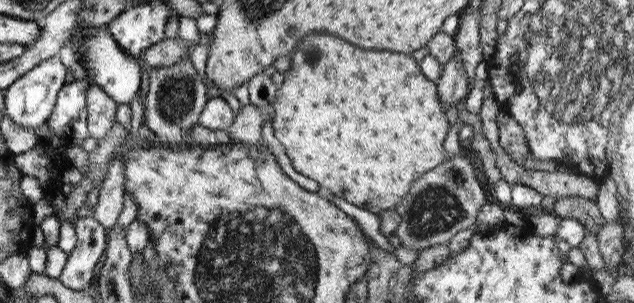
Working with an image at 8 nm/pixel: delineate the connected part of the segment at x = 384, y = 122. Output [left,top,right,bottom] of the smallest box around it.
[272,35,450,214]

